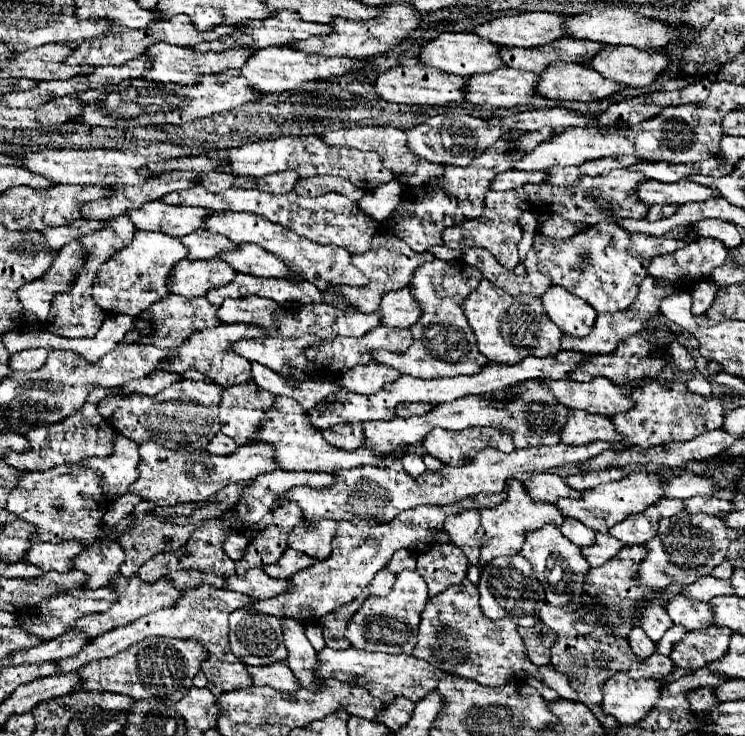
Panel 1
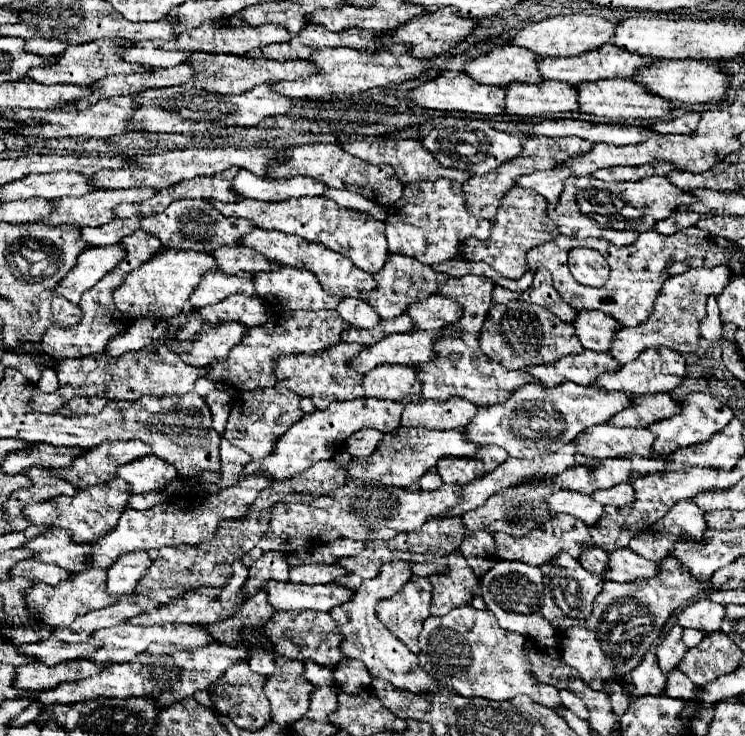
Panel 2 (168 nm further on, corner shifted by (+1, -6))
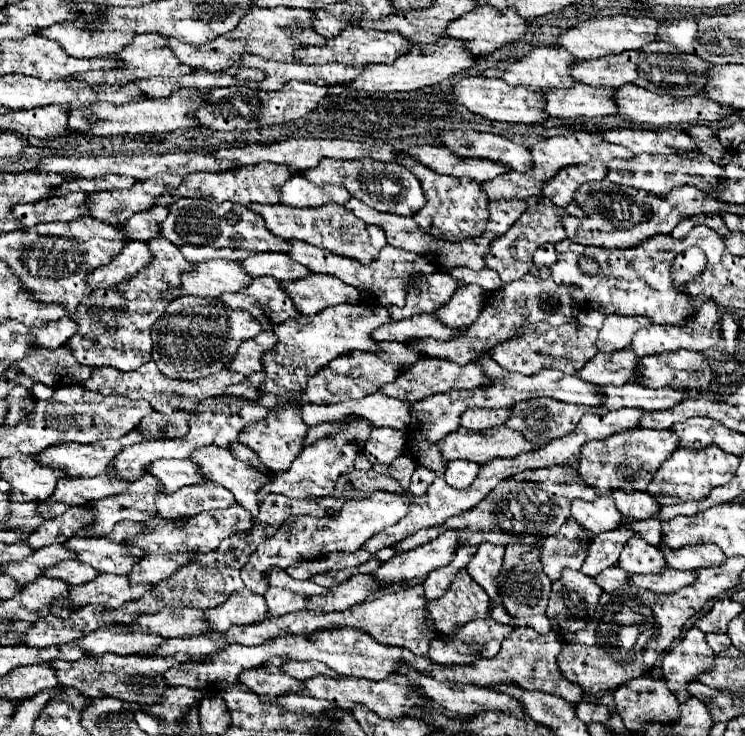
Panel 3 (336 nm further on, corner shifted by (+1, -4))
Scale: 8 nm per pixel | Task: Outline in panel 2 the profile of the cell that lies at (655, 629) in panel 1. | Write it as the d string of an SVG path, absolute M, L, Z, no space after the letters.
M674 625L670 629L670 633L664 637L664 641L660 645L656 645L656 657L658 657L660 669L664 673L672 671L680 663L680 659L684 657L686 649L688 649L680 637L682 637L682 627Z

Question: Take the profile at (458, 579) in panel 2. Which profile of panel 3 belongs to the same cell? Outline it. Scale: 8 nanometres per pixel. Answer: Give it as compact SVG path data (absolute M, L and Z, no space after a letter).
M462 569L444 597L428 603L428 611L436 629L442 635L452 635L460 625L466 625L472 619L488 617L490 597L480 585L476 585L468 571Z

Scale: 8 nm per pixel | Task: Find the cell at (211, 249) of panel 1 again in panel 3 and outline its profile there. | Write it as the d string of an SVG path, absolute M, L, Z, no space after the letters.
M256 253L244 259L242 265L252 277L270 275L280 281L298 281L312 275L308 267L292 261L286 253Z

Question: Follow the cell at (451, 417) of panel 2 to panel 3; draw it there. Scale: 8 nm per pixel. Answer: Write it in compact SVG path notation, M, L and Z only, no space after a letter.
M512 407L508 409L470 409L462 415L462 427L472 431L484 431L498 425L504 425L504 421L512 415Z

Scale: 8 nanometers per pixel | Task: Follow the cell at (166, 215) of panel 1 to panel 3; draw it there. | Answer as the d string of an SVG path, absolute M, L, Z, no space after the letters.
M180 199L170 207L162 223L162 237L172 241L190 263L208 259L244 259L252 253L288 253L288 241L272 235L264 219L240 203L216 203L208 199Z

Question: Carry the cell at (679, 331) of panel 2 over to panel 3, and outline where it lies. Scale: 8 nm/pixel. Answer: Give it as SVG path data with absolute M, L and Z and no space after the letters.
M706 301L702 305L702 309L698 311L698 315L690 317L682 327L672 327L672 325L648 325L644 329L640 329L634 339L632 339L632 349L636 351L638 357L644 355L652 355L652 353L672 353L676 349L690 349L690 351L706 351L710 347L714 347L714 343L720 337L720 321L722 315L718 313L718 307L714 305L714 301Z

